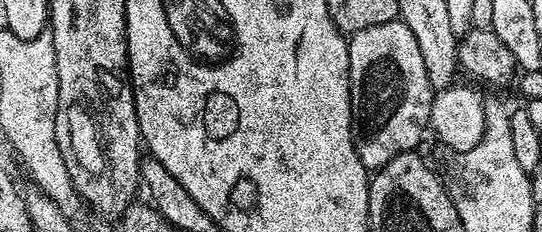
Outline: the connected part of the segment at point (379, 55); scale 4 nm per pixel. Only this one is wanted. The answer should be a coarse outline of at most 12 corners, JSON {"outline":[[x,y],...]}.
{"outline":[[402,21],[348,38],[366,170],[413,151],[435,91]]}

